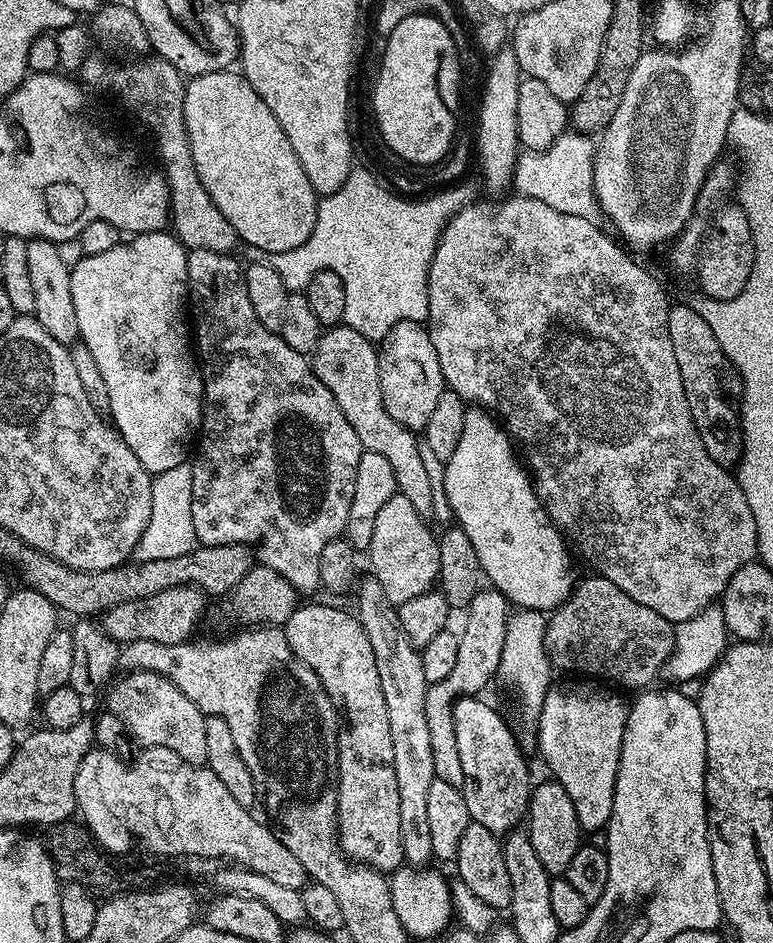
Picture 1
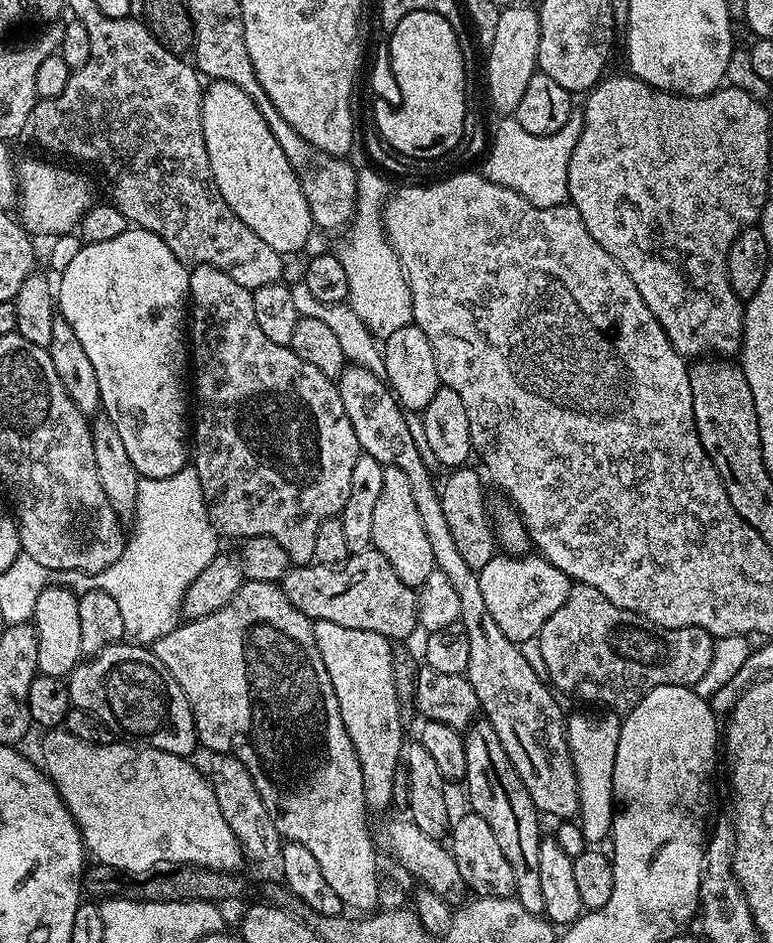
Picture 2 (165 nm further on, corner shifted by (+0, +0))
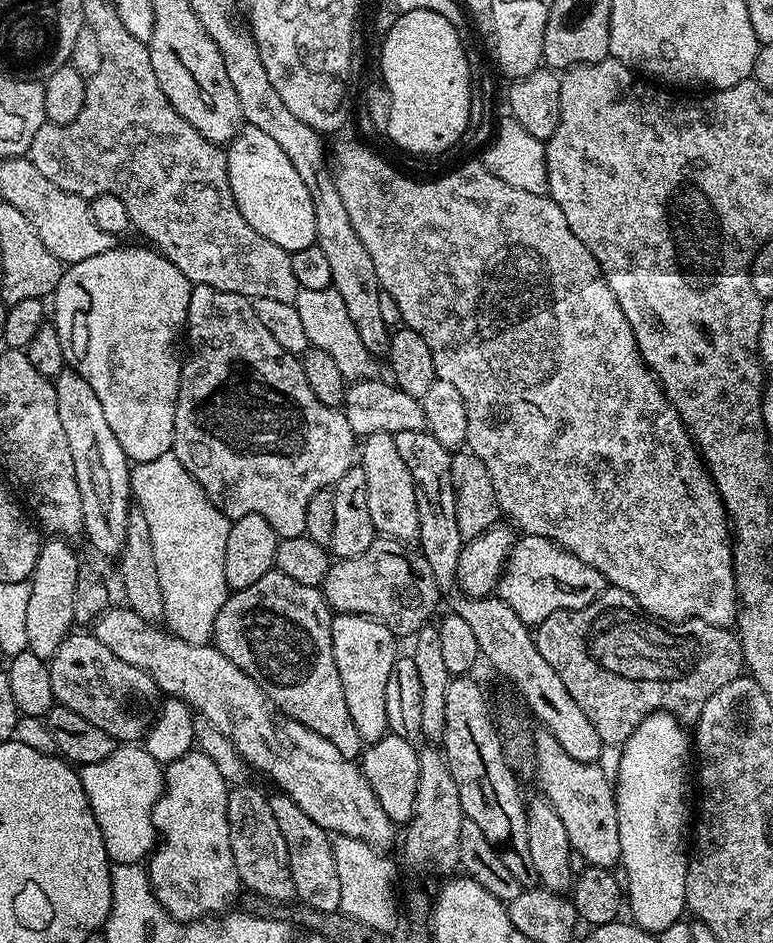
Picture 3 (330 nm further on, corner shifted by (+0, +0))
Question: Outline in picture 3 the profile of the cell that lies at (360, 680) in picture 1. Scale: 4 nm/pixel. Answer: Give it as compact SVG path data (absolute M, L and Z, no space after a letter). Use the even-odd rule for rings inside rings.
M368 616L354 618L354 674L352 674L352 692L346 706L350 709L350 718L358 726L358 734L365 745L389 735L388 715L386 714L386 682L390 682L390 670L398 655L397 637L382 622Z

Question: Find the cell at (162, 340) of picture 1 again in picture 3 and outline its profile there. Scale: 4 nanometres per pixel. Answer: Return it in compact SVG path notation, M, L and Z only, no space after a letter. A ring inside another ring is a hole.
M113 246L106 250L106 254L94 254L94 258L86 258L86 262L78 262L71 265L65 271L64 277L58 282L54 293L56 300L56 333L62 338L62 350L64 351L64 363L71 371L82 374L86 382L90 382L94 394L98 394L98 402L102 402L102 410L106 413L106 423L110 430L114 430L114 438L118 438L118 446L127 454L129 461L141 464L150 462L153 458L162 458L162 454L172 451L174 442L174 410L178 402L178 386L180 385L180 365L182 356L176 353L176 343L181 343L182 333L185 331L188 322L188 307L190 306L190 294L193 290L192 283L158 250L151 247L144 248L120 248Z

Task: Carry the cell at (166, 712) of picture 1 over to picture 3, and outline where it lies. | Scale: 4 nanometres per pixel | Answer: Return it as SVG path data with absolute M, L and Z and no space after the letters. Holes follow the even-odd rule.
M69 634L48 661L50 686L54 686L56 704L74 710L74 714L82 714L82 718L94 722L94 726L106 730L106 734L118 742L139 741L152 727L162 700L154 678L150 678L146 670L122 662L122 658L106 650L96 636L76 635Z

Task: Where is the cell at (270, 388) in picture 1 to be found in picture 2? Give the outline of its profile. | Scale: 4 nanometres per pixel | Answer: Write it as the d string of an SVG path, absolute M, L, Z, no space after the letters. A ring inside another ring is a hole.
M197 264L188 274L188 294L190 297L190 376L191 379L192 376L196 379L196 400L194 396L194 467L198 470L198 478L202 478L202 494L204 495L210 522L216 527L217 533L221 537L240 536L239 538L247 538L249 536L265 536L266 538L274 538L274 542L278 542L278 546L282 546L282 550L286 550L288 559L293 565L311 564L313 563L312 555L314 554L314 541L318 535L318 526L322 522L326 522L326 518L339 516L341 510L346 506L346 498L350 498L350 477L352 471L354 471L354 462L358 462L358 458L362 454L358 434L354 434L354 426L350 426L350 418L346 418L346 406L342 406L339 387L334 383L333 377L322 374L322 370L310 366L310 362L302 362L302 358L298 358L298 354L294 354L291 346L270 342L270 338L266 338L266 334L262 334L262 329L258 327L258 321L254 319L254 302L252 301L251 291L238 286L238 282L234 282L234 278L230 278L230 274L226 274L209 264Z

